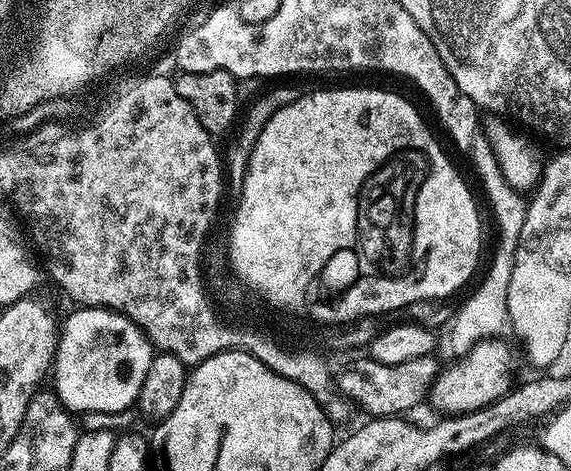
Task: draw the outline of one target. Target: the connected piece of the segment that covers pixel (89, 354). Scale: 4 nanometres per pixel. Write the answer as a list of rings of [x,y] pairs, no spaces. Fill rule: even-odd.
[[[89,307],[73,311],[75,313],[68,314],[66,322],[60,325],[52,366],[53,392],[74,415],[122,413],[137,402],[144,375],[148,375],[156,350],[122,313]]]

